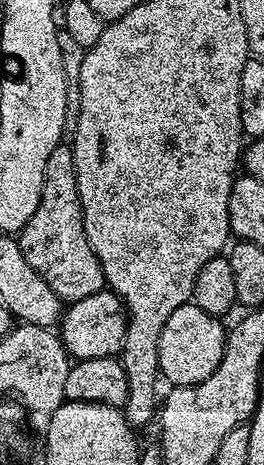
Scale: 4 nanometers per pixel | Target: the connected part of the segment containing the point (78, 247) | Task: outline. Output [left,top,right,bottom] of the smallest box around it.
[19,144,106,303]

